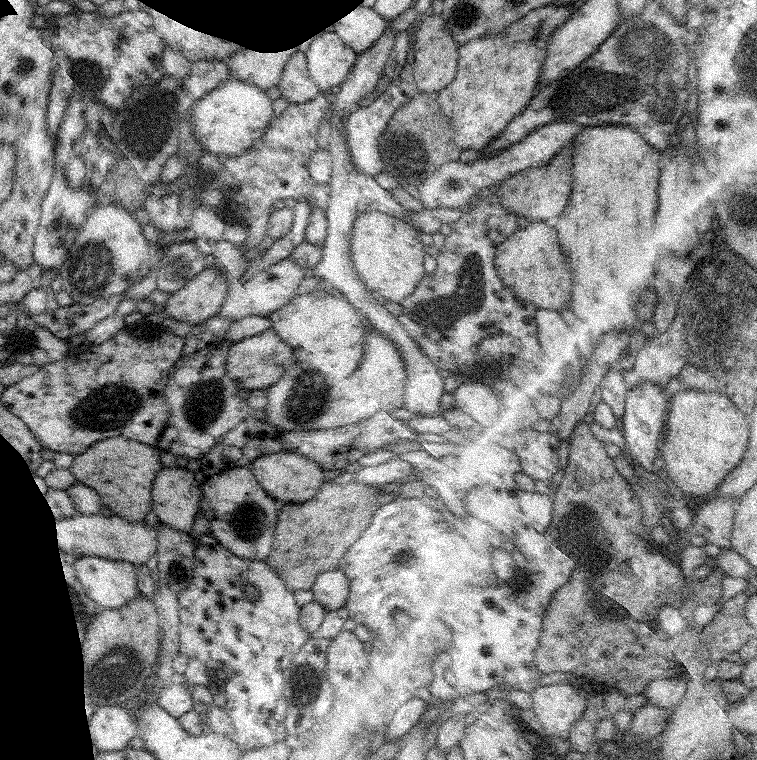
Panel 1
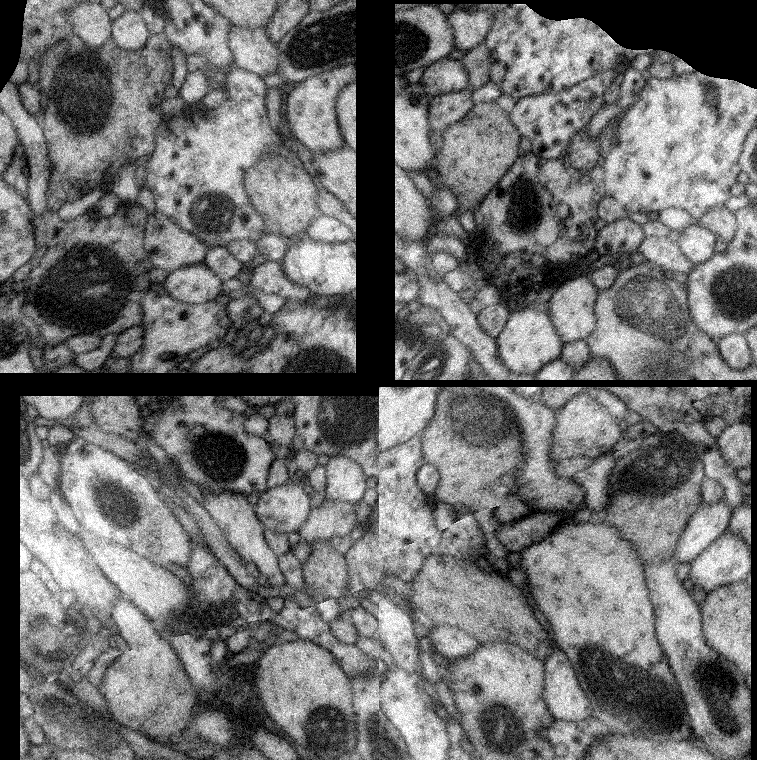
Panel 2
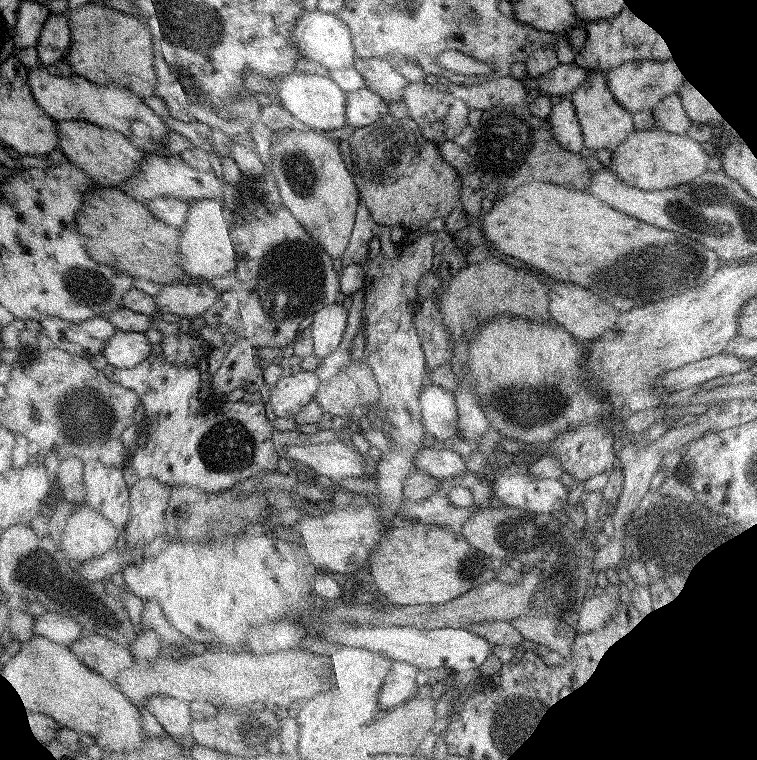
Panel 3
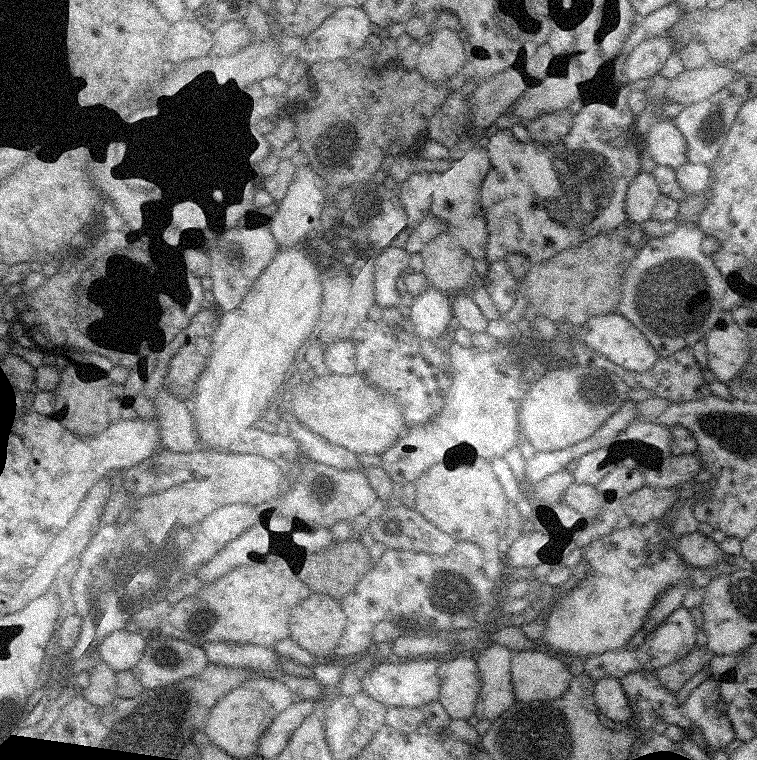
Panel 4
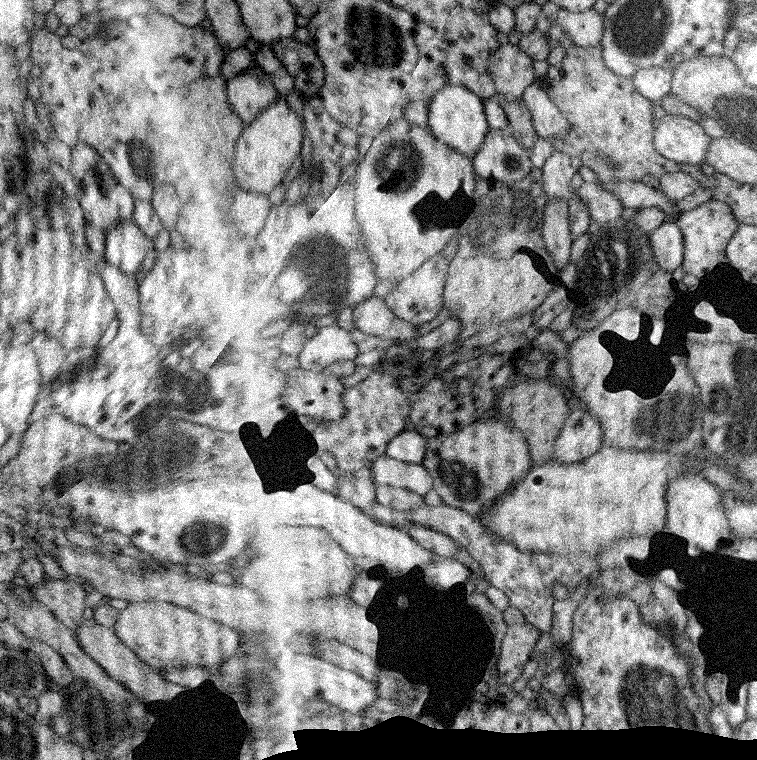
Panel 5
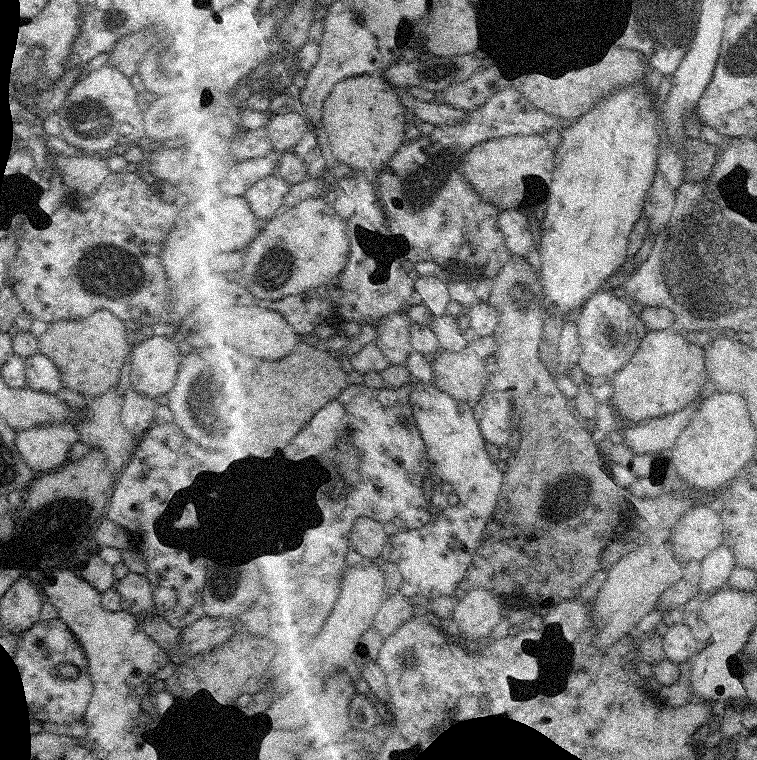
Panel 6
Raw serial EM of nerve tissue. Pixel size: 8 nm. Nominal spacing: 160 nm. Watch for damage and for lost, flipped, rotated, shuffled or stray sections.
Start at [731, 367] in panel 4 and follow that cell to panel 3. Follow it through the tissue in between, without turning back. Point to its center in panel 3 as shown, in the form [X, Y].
[117, 107]

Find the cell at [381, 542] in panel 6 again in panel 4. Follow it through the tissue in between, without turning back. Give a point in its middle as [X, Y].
[549, 130]

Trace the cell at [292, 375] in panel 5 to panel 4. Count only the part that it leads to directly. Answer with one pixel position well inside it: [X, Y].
[448, 266]

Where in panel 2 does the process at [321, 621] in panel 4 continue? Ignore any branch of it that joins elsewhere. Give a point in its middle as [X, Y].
[733, 620]

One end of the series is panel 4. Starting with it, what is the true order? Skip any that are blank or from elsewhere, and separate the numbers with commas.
4, 6, 1, 5, 3, 2

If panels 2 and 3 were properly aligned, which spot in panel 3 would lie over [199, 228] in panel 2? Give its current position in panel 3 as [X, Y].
[96, 311]

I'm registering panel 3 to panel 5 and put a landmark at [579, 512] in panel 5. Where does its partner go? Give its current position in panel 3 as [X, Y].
[625, 365]

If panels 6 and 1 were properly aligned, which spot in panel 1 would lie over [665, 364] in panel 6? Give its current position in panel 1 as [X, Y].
[708, 437]

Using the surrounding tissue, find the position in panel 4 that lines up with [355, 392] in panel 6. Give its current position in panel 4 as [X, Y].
[541, 262]

